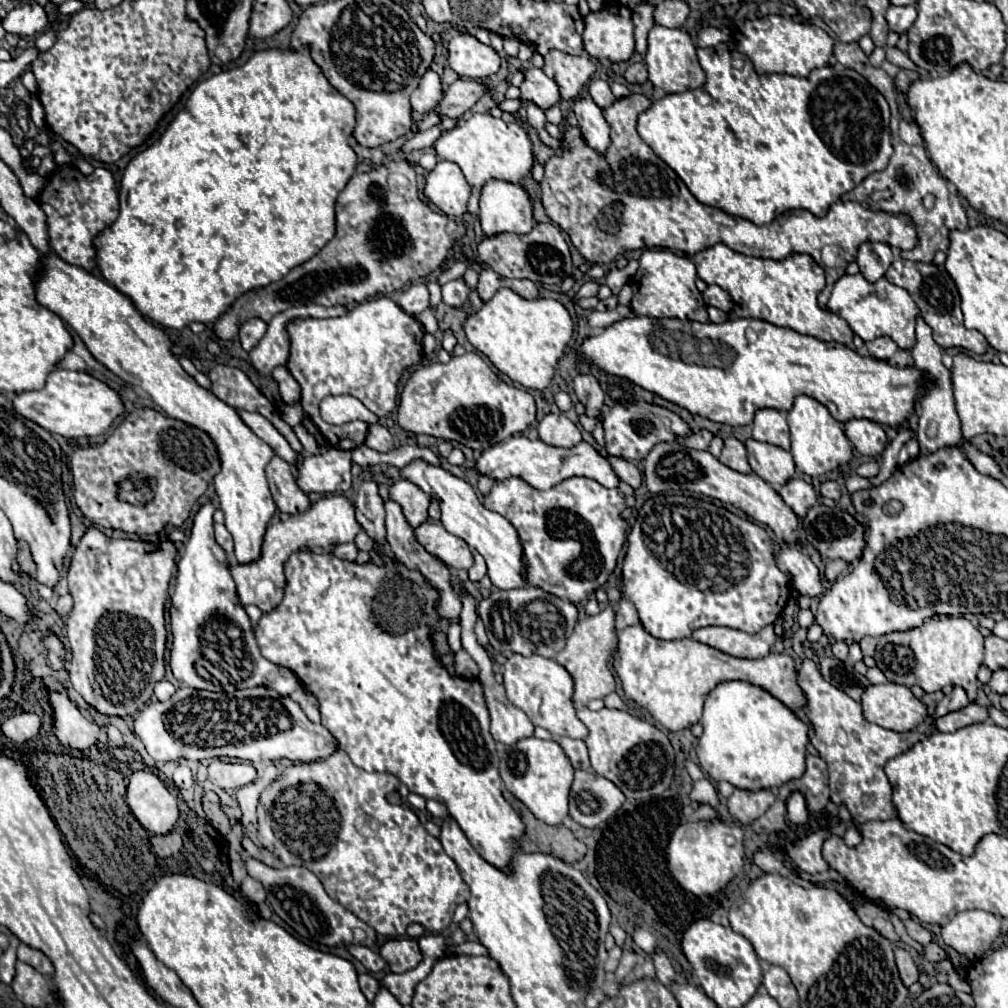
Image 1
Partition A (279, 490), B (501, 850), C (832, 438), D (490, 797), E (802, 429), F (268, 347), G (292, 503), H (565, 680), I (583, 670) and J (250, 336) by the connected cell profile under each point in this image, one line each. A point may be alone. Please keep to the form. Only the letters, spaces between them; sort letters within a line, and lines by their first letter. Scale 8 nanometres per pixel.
A G
B D
C E
F
H
I
J

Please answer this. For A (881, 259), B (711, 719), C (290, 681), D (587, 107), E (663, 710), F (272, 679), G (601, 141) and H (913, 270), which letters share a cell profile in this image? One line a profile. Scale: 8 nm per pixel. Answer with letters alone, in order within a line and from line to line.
A
B
C F
D G
E
H

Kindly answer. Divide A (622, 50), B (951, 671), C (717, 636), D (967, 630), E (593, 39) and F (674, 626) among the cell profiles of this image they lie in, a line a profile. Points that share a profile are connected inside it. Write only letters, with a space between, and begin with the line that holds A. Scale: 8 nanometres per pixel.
A E
B D
C
F

